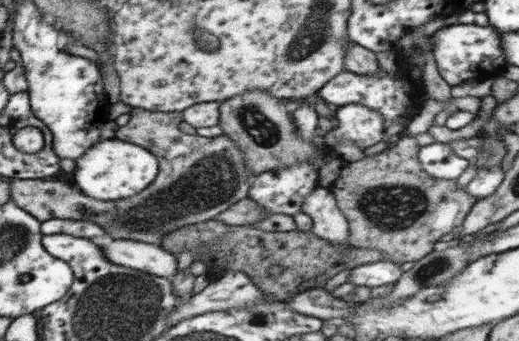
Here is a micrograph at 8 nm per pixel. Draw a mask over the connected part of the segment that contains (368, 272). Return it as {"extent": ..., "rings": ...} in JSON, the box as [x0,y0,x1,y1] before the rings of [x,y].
{"extent":[348,260,404,288],"rings":[[[380,260],[379,262],[365,263],[352,269],[348,282],[372,288],[378,287],[378,285],[396,284],[403,273],[404,271],[399,264],[388,260]]]}

